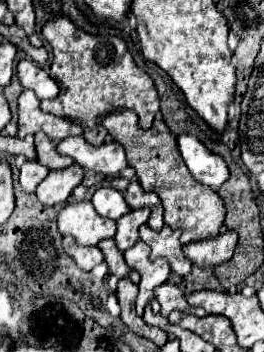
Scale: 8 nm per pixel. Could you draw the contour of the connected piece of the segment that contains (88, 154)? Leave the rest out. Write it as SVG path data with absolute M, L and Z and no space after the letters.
M70 136L58 144L60 154L74 158L80 166L106 176L117 176L128 166L124 148L118 142L92 146L84 136Z

